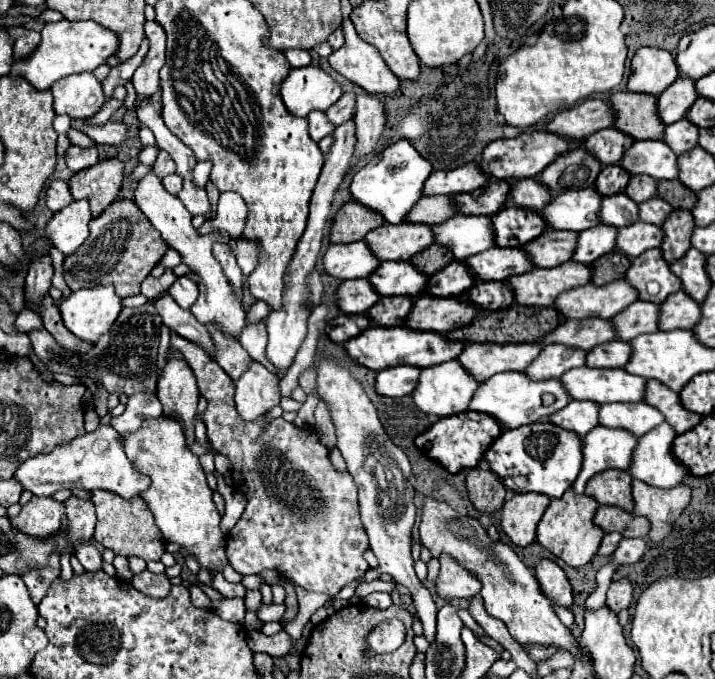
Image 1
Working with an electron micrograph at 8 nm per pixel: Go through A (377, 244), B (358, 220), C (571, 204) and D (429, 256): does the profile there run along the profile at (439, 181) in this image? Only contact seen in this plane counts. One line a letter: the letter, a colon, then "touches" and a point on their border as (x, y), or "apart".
A: apart
B: apart
C: apart
D: apart

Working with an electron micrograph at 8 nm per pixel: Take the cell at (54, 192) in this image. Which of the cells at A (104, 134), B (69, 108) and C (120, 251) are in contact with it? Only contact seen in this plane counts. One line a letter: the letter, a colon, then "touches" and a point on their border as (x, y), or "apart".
A: apart
B: apart
C: apart

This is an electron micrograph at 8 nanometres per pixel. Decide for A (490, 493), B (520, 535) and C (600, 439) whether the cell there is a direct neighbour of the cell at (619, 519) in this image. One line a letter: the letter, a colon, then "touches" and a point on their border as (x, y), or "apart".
A: apart
B: apart
C: apart

